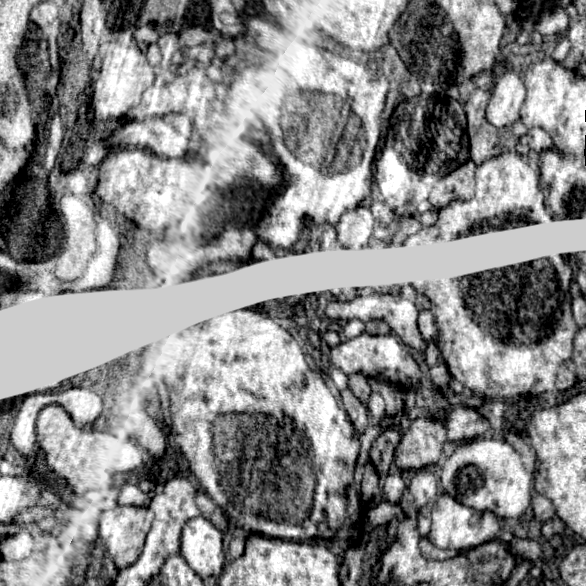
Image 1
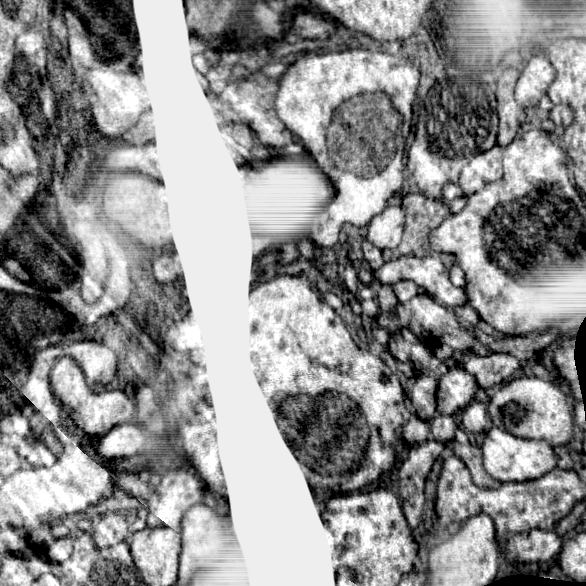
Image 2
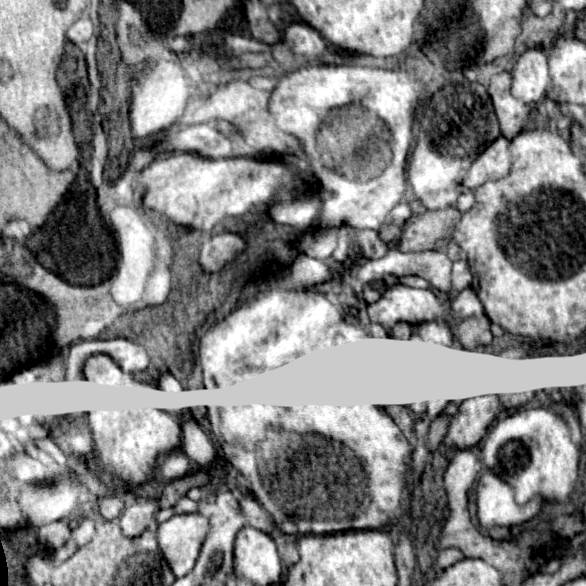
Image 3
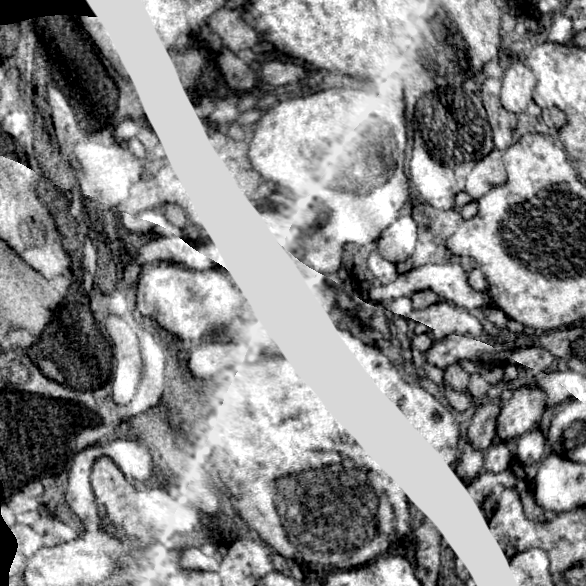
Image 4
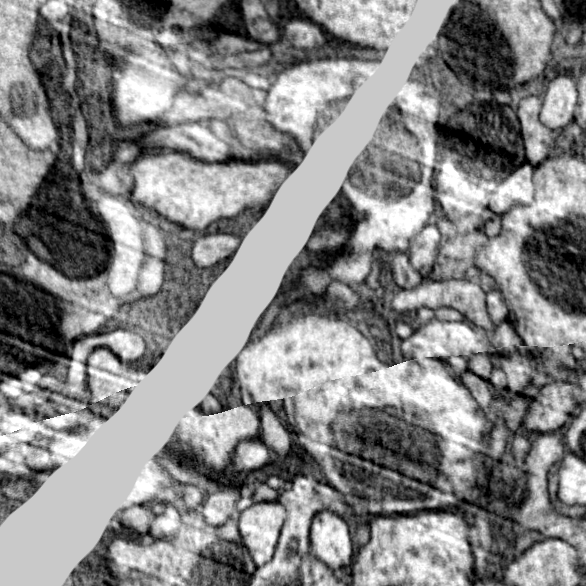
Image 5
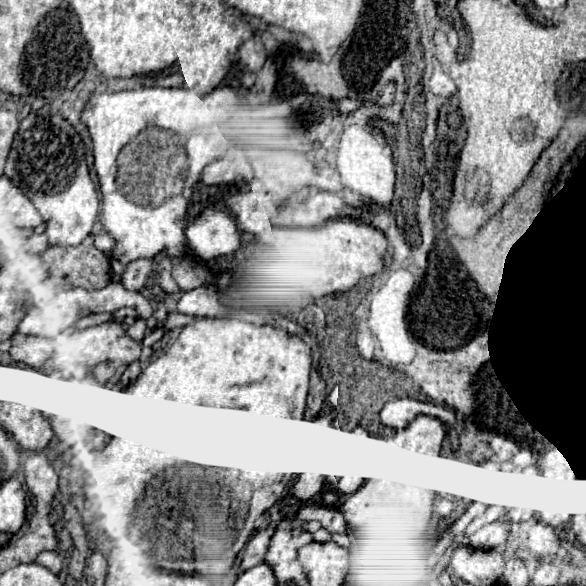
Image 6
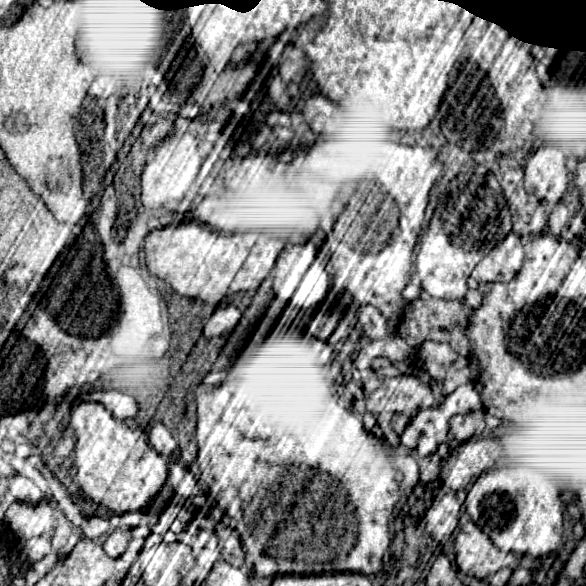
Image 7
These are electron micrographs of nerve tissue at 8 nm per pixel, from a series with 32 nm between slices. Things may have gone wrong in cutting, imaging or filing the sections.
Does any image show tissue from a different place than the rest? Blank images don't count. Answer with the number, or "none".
none

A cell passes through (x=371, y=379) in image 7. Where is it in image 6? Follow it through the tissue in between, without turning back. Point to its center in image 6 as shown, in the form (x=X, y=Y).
(x=136, y=332)

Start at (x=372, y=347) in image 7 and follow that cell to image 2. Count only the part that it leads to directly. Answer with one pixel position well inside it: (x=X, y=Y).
(x=427, y=273)

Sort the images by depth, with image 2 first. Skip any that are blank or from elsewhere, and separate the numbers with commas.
2, 4, 1, 5, 3, 6, 7

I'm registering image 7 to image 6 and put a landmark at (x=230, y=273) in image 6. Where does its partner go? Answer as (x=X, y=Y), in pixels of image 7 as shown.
(x=280, y=320)

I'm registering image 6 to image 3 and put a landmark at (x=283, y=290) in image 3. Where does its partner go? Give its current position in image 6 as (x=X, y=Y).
(x=226, y=316)

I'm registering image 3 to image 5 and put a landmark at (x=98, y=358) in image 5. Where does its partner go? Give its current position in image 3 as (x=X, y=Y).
(x=97, y=365)

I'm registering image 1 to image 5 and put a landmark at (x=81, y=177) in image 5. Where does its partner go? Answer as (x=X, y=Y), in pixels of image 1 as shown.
(x=50, y=176)

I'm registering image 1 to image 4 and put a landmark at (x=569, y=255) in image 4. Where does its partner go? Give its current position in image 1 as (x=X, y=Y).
(x=522, y=319)

